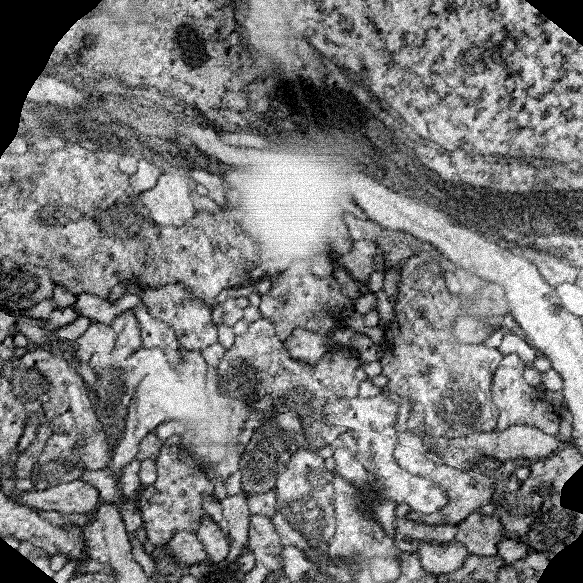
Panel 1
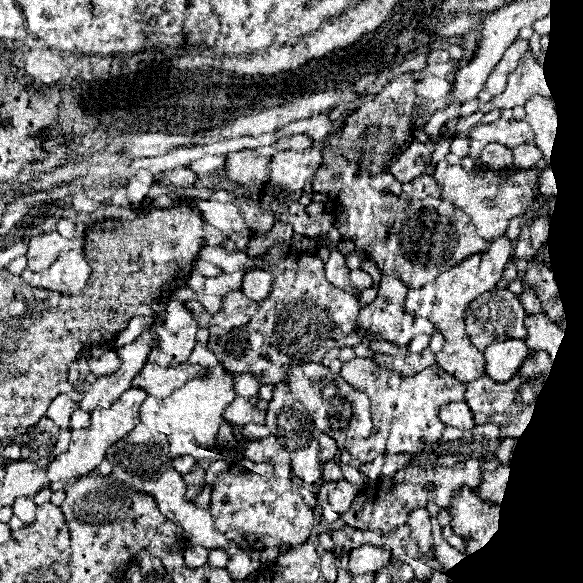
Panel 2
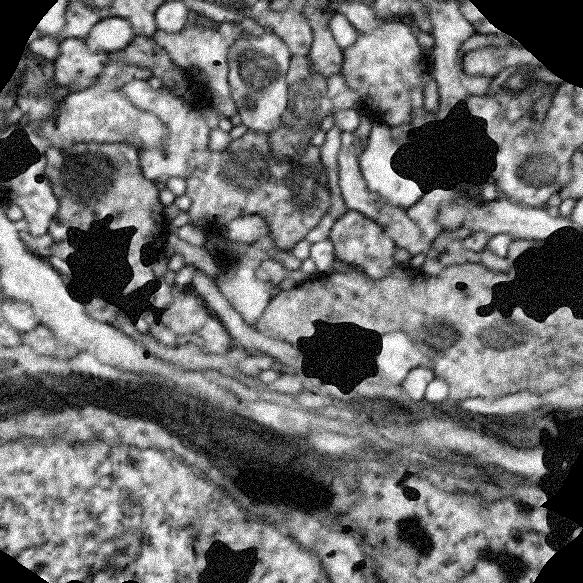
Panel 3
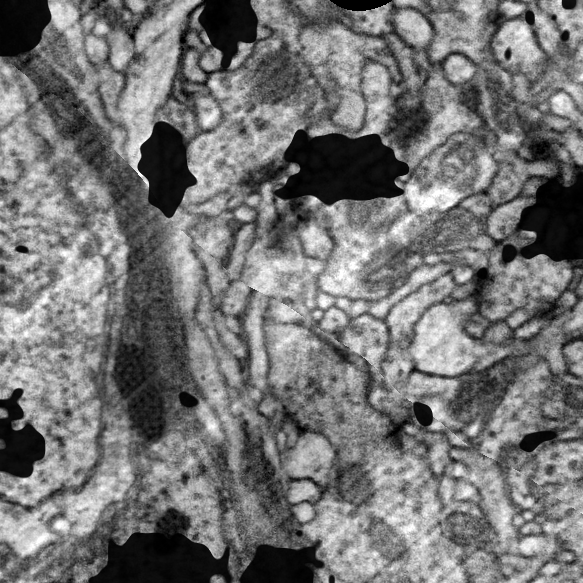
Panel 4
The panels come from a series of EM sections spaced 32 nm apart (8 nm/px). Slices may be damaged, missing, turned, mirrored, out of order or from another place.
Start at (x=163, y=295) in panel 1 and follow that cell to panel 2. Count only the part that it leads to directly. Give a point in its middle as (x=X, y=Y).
(x=177, y=334)

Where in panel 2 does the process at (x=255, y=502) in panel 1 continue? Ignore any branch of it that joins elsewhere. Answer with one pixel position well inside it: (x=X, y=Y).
(x=328, y=448)

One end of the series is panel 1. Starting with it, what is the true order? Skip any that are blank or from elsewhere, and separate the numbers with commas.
1, 4, 3, 2

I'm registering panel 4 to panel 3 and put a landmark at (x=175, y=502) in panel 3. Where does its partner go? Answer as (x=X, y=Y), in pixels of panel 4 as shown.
(x=73, y=308)

